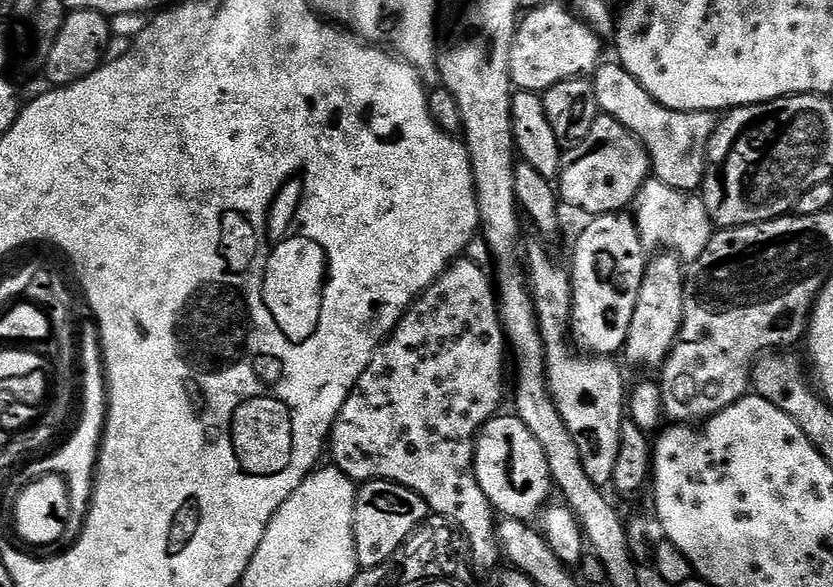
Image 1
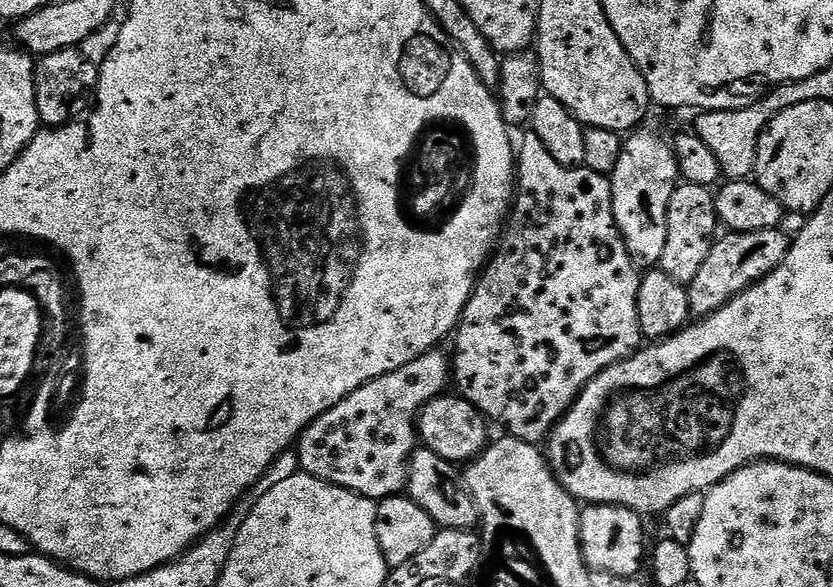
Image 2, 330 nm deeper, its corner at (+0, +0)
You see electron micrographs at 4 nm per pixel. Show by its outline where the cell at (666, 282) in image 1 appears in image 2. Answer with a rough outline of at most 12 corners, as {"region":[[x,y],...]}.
{"region":[[681,182],[670,198],[666,251],[674,282],[698,278],[717,239],[712,188]]}

